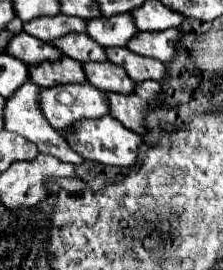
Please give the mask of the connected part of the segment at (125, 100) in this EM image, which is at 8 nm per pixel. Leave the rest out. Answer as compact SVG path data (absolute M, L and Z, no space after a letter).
M158 81L136 83L134 93L130 95L110 93L110 115L114 115L114 119L120 121L126 129L144 135L146 133L144 115L156 101L154 97L158 97L158 93L160 93Z

